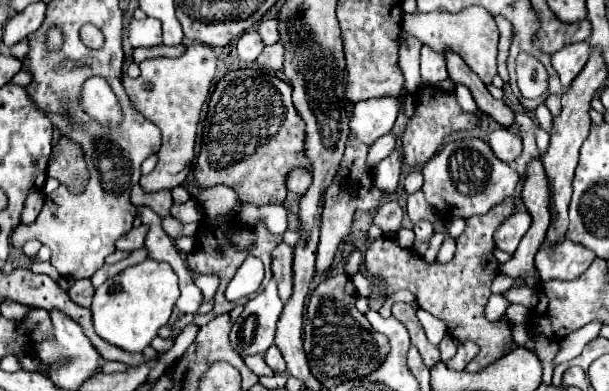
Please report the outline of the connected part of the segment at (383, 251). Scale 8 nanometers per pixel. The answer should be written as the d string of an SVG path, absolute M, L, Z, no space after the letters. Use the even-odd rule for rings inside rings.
M508 198L500 204L496 204L490 212L486 212L484 216L470 216L466 218L466 230L462 232L462 236L458 238L458 248L456 248L456 254L454 258L448 262L448 264L440 264L440 262L432 262L432 264L426 264L426 260L422 256L418 256L416 252L408 250L408 248L400 248L398 240L392 238L392 236L380 236L378 240L374 240L370 244L370 248L366 250L364 254L364 266L366 266L366 272L376 280L380 282L384 288L386 288L386 298L392 296L394 292L398 290L410 290L414 296L416 296L416 302L422 310L430 312L433 316L436 316L448 326L448 334L454 338L454 340L472 340L478 344L480 352L474 356L474 360L468 364L468 372L478 372L480 368L486 368L492 360L498 360L500 356L504 356L508 352L508 344L512 344L512 330L510 330L510 322L506 322L506 318L500 318L496 322L490 322L486 316L484 316L484 308L488 304L490 298L490 282L500 274L500 264L498 260L494 258L492 250L494 250L494 232L496 228L514 214L514 200Z

